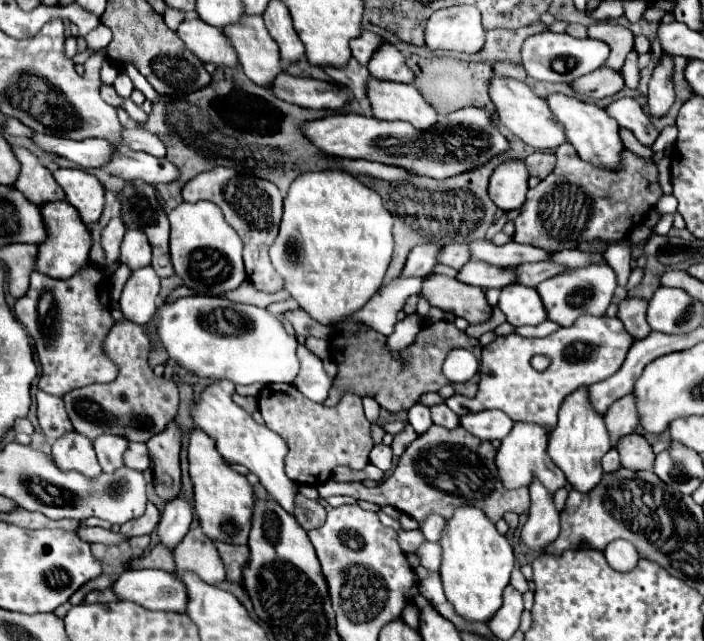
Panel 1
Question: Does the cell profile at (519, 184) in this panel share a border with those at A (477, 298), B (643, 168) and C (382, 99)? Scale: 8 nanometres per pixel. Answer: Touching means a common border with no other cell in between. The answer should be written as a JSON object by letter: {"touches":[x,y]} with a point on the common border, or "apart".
{"A":"apart","B":{"touches":[525,198]},"C":"apart"}

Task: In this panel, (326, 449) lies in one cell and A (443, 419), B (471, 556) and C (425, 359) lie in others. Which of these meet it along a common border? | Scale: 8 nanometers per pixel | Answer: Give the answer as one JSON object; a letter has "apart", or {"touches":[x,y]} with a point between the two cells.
{"A":"apart","B":"apart","C":{"touches":[341,399]}}

